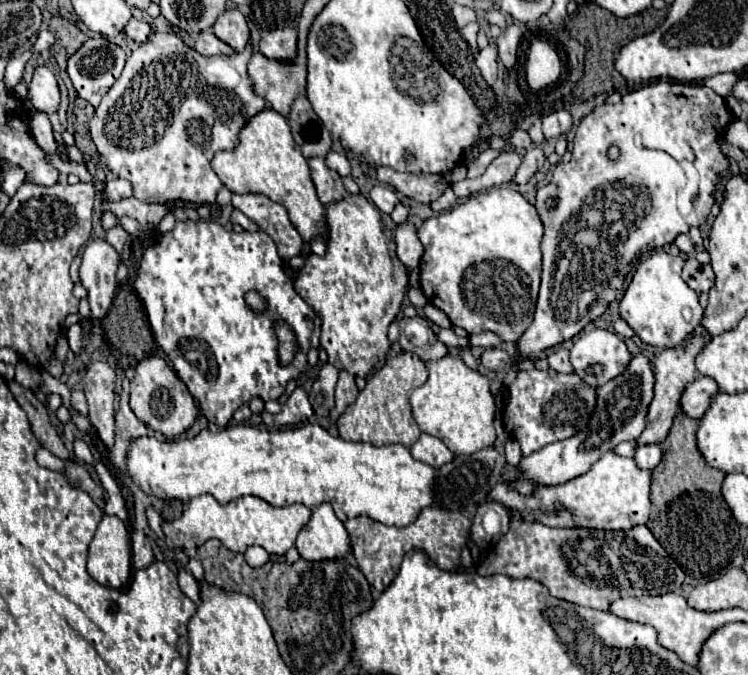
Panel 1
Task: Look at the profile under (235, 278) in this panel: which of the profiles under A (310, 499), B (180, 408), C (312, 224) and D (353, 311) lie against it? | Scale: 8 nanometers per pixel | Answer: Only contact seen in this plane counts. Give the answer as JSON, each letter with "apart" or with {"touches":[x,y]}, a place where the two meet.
{"A":{"touches":[222,428]},"B":{"touches":[179,377]},"C":"apart","D":{"touches":[305,301]}}

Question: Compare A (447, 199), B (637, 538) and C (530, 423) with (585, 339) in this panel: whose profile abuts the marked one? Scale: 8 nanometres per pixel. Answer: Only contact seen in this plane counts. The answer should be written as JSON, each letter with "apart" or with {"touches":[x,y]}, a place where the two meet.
{"A":"apart","B":"apart","C":{"touches":[584,380]}}

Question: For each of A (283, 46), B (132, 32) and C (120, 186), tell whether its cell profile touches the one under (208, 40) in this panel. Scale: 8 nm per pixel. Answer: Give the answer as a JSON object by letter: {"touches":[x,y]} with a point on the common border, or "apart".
{"A":"apart","B":"apart","C":"apart"}

